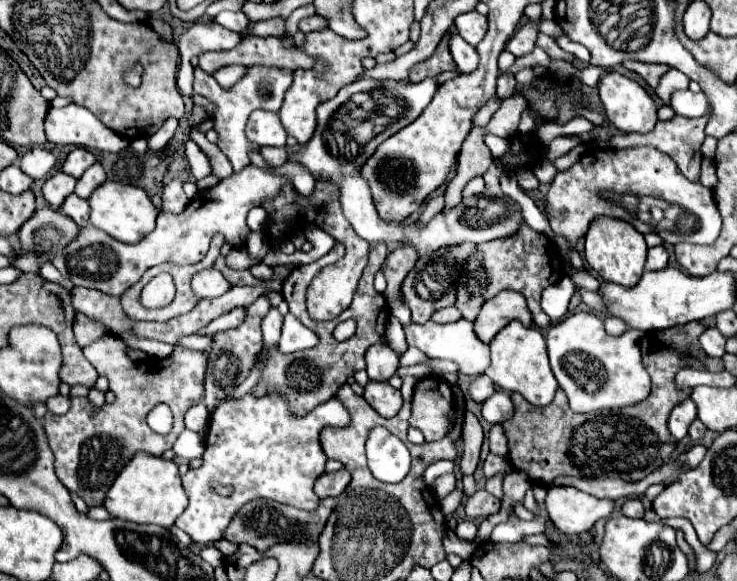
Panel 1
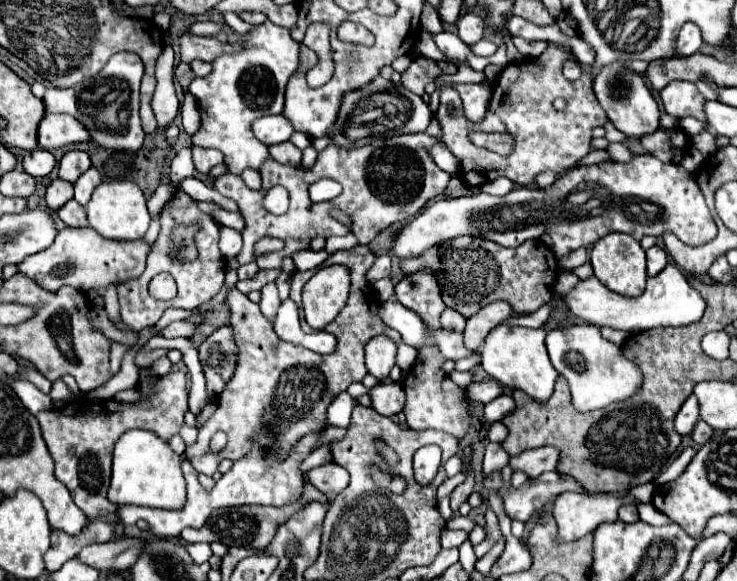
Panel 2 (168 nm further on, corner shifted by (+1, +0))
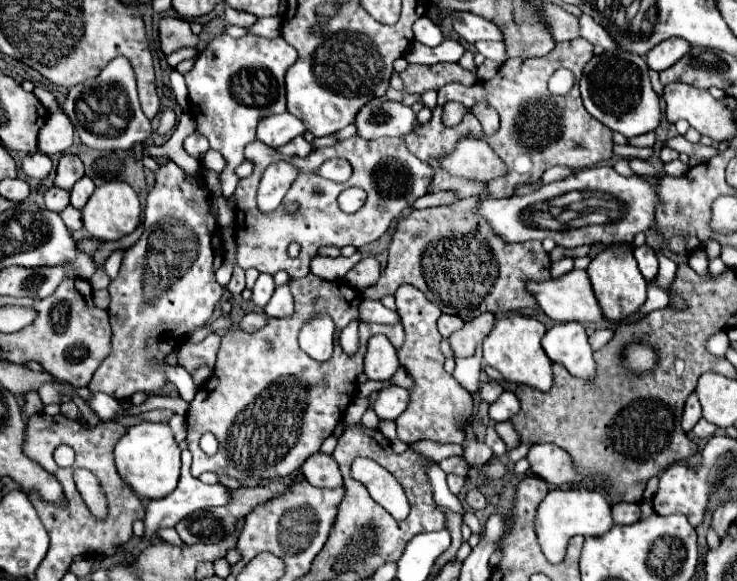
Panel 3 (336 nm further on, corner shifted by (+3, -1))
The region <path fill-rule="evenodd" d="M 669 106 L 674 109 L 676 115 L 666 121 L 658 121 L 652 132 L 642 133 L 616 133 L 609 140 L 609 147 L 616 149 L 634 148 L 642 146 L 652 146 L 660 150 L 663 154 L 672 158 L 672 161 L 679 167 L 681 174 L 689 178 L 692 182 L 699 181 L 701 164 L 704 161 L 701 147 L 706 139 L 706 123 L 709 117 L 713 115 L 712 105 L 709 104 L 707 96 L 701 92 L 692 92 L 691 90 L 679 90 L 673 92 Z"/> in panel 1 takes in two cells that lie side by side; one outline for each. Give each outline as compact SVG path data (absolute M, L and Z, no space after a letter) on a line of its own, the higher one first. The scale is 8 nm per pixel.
M687 89L673 92L669 106L674 109L676 115L688 118L713 115L712 105L702 91L695 93Z
M675 115L672 119L662 122L658 121L652 132L642 133L616 133L611 136L609 140L609 147L616 149L634 148L642 146L652 146L656 150L660 150L663 154L672 158L672 161L679 167L681 174L689 178L692 182L699 181L699 174L701 172L701 164L704 161L701 147L706 139L705 134L706 123L708 123L709 116L684 117Z

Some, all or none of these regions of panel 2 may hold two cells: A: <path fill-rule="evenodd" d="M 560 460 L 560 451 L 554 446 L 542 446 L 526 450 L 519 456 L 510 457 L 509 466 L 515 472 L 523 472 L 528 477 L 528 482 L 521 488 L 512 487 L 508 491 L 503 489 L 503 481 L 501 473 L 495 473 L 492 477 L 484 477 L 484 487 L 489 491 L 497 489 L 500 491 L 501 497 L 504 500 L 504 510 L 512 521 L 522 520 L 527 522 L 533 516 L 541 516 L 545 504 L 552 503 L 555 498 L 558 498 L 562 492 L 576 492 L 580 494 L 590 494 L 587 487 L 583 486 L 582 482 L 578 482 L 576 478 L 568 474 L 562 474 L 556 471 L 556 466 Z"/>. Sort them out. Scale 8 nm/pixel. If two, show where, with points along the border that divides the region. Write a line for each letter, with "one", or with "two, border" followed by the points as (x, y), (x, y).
A: two, border (555, 471), (544, 471), (536, 477), (528, 479)

